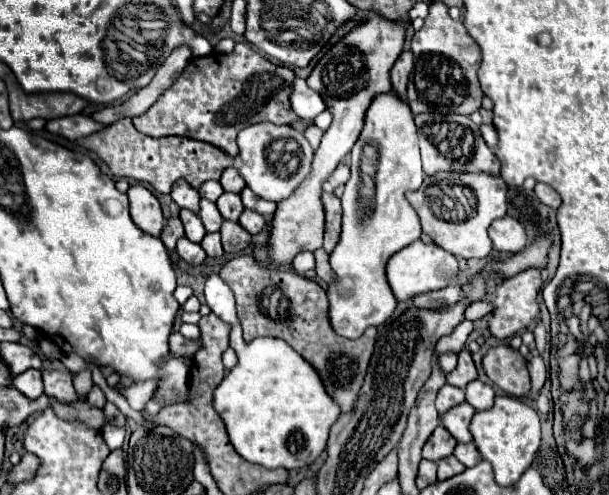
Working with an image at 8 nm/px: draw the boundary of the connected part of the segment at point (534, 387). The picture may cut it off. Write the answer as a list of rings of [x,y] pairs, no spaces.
[[[535,355],[535,357],[531,357],[527,367],[529,367],[529,373],[531,373],[531,391],[539,393],[539,389],[543,387],[545,379],[547,379],[547,369],[543,365],[543,359],[539,355]]]

